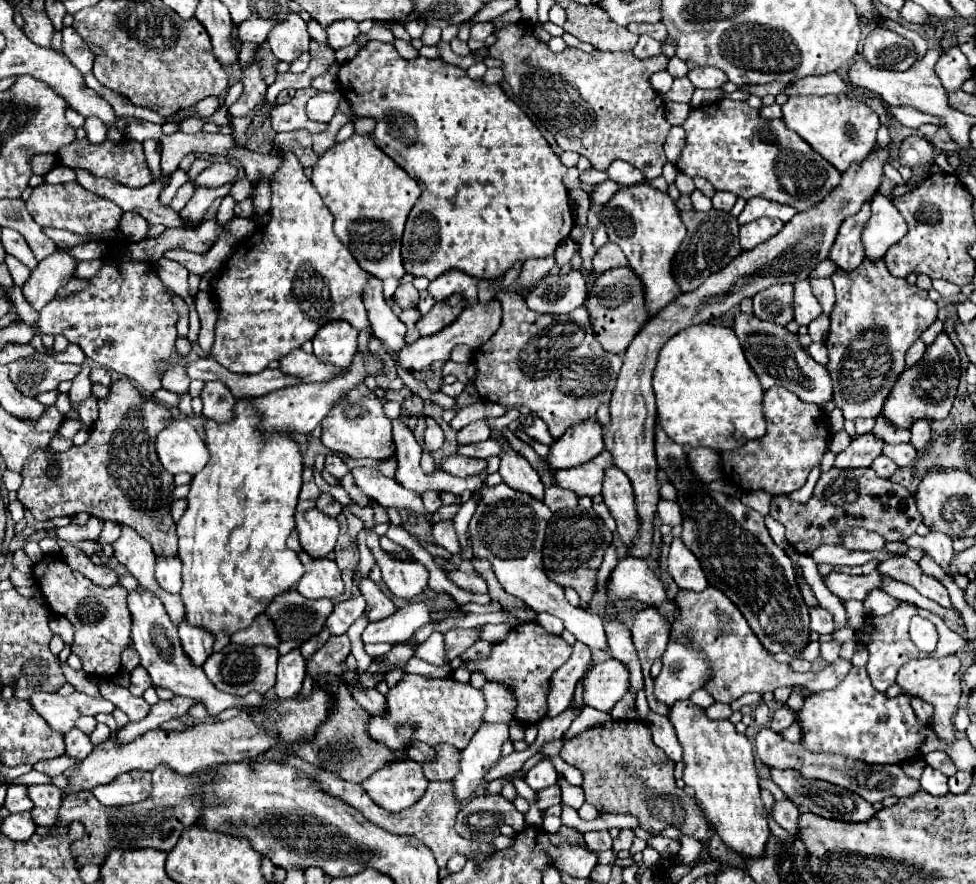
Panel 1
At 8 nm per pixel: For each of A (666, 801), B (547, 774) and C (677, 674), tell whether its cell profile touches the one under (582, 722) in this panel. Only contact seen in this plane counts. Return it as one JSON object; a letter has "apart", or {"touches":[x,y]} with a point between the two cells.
{"A":{"touches":[589,728]},"B":"apart","C":"apart"}

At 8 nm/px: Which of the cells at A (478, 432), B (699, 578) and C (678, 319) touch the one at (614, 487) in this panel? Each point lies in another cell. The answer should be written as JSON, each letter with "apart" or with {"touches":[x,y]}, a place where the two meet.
{"A":"apart","B":"apart","C":{"touches":[634,501]}}

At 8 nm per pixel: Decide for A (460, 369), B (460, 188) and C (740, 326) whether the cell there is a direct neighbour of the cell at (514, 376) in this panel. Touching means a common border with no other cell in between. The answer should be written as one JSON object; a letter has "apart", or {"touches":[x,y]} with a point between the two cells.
{"A":{"touches":[475,371]},"B":{"touches":[489,279]},"C":"apart"}

